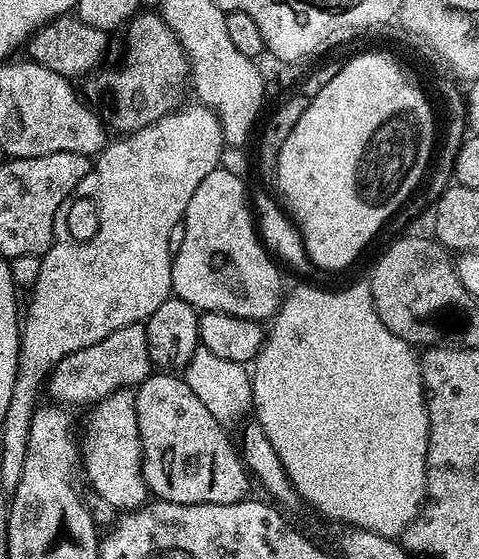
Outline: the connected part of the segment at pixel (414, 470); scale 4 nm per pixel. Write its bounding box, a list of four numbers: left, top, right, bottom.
[250,282,429,539]

